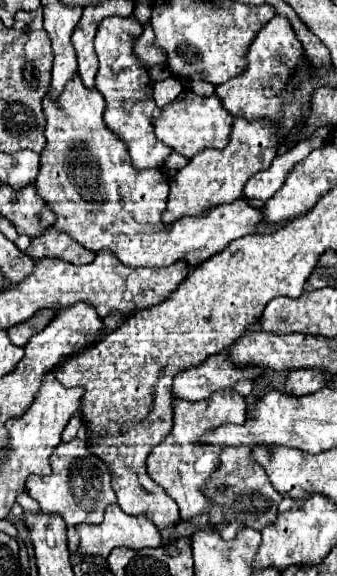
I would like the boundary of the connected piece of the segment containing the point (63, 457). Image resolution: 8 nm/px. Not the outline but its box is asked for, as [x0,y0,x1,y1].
[26,438,116,554]

